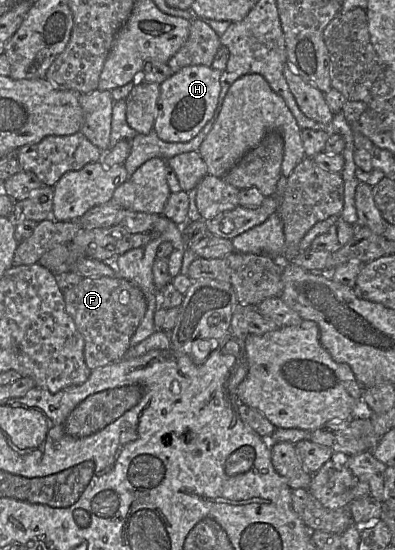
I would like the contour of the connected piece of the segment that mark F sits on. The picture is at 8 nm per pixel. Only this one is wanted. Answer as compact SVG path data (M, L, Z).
M119 277L83 278L63 294L65 310L84 338L84 361L92 371L125 358L147 302L141 290Z

